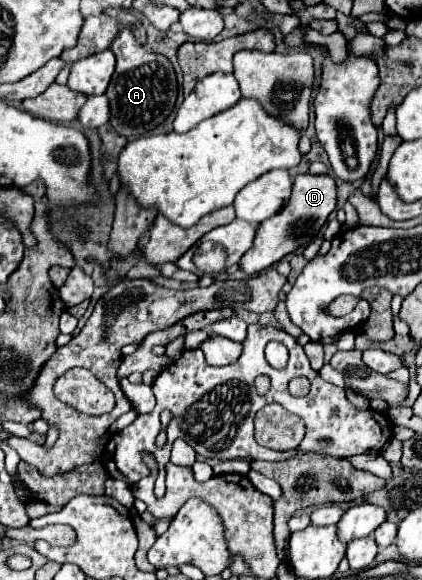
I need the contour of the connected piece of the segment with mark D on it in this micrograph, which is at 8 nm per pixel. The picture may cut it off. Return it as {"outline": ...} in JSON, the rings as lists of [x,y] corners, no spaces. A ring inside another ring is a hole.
{"outline":[[[297,175],[293,181],[289,203],[277,215],[259,223],[251,249],[239,259],[241,271],[245,271],[247,275],[257,275],[259,271],[279,263],[285,255],[293,253],[297,247],[309,245],[323,227],[323,223],[327,221],[329,213],[335,209],[335,205],[337,205],[337,191],[335,181],[329,175]]]}

